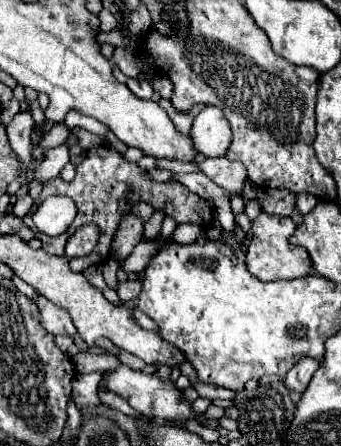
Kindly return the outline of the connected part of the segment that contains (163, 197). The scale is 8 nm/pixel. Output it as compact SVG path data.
M107 142L97 146L97 148L87 150L87 154L85 154L83 162L77 166L77 174L71 182L65 182L63 178L55 178L55 180L45 182L43 192L41 192L37 202L45 200L51 194L63 194L63 196L73 198L73 202L77 204L79 210L77 210L77 216L75 216L73 224L69 226L69 230L65 234L51 238L51 236L45 236L45 234L37 232L37 238L41 238L45 252L55 254L55 256L63 256L65 240L73 234L73 228L77 228L75 224L97 224L101 228L101 236L99 236L99 242L95 246L95 250L89 256L73 258L69 262L73 272L81 272L91 264L103 264L109 258L111 238L113 238L113 234L115 234L115 230L121 222L121 214L129 212L133 202L137 202L137 200L143 200L143 202L151 204L155 210L163 210L167 216L173 216L177 220L177 224L191 222L191 224L197 224L197 226L205 228L211 222L211 204L205 198L195 196L187 186L183 186L175 180L169 180L169 182L151 180L147 170L141 170L137 164L131 164L125 156L121 156L121 152L117 152Z

